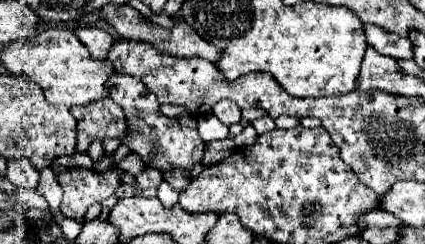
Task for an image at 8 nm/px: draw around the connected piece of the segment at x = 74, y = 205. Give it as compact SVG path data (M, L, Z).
M118 166L108 168L106 172L94 172L88 168L68 168L58 174L56 180L64 188L64 198L60 204L60 212L66 218L76 222L84 222L84 214L90 204L102 202L110 198L116 188L122 184L122 170Z

